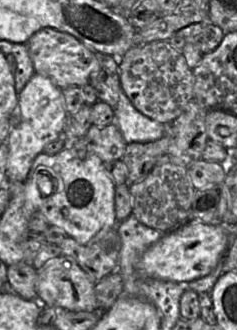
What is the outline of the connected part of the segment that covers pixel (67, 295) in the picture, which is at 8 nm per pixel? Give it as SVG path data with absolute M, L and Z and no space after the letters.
M60 256L38 270L36 293L48 307L96 312L96 283L73 258Z

